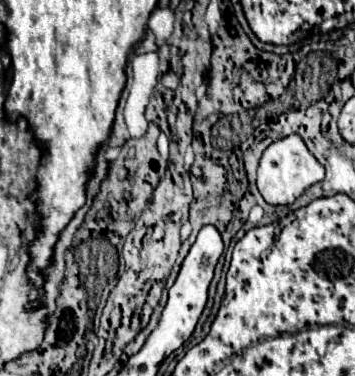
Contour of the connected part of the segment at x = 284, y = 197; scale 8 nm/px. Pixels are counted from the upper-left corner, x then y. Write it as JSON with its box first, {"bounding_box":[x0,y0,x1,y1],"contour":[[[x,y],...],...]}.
{"bounding_box":[257,135,323,205],"contour":[[[289,135],[265,149],[257,169],[257,187],[269,205],[291,205],[305,189],[323,181],[323,175],[323,165],[309,153],[303,139],[299,135]]]}

